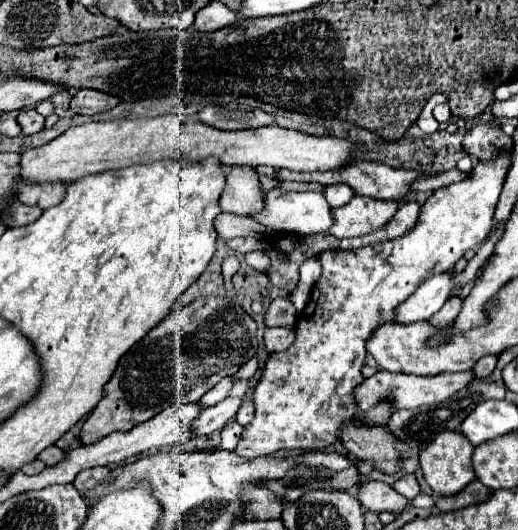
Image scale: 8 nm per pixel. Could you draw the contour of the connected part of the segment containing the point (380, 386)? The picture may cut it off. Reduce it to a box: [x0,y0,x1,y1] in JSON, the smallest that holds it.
[356,371,474,411]

